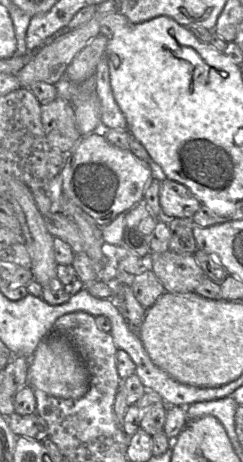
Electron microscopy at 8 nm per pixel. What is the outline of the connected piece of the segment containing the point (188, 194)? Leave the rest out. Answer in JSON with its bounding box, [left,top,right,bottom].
[160,179,202,218]

